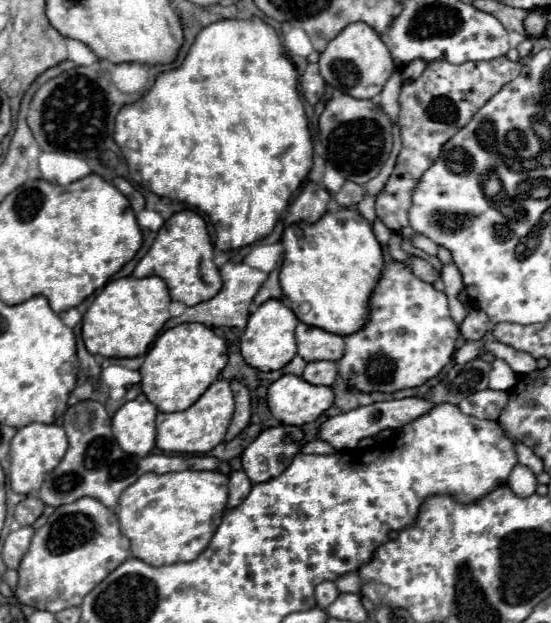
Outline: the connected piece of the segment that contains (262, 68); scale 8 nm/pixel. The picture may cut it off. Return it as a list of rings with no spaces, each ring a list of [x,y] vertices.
[[[253,16],[253,18],[245,18],[245,20],[237,20],[237,18],[227,18],[227,20],[217,20],[209,26],[205,26],[195,42],[191,44],[185,60],[181,66],[177,66],[175,70],[163,72],[155,78],[153,86],[145,92],[145,96],[141,96],[137,102],[133,104],[125,104],[115,120],[115,142],[121,148],[123,158],[127,160],[129,166],[129,174],[131,180],[139,186],[147,186],[151,192],[155,192],[157,196],[165,196],[165,198],[175,198],[179,202],[185,202],[191,208],[197,208],[201,212],[205,212],[211,220],[211,224],[215,226],[215,248],[218,251],[227,253],[229,250],[237,250],[241,246],[253,244],[255,240],[265,238],[277,224],[281,212],[287,208],[293,192],[299,190],[299,186],[305,182],[311,166],[313,166],[313,144],[311,144],[311,134],[309,134],[309,122],[303,110],[303,102],[299,98],[297,92],[297,70],[293,66],[293,62],[289,60],[289,56],[285,54],[281,40],[277,36],[277,32],[265,24],[261,18]]]

